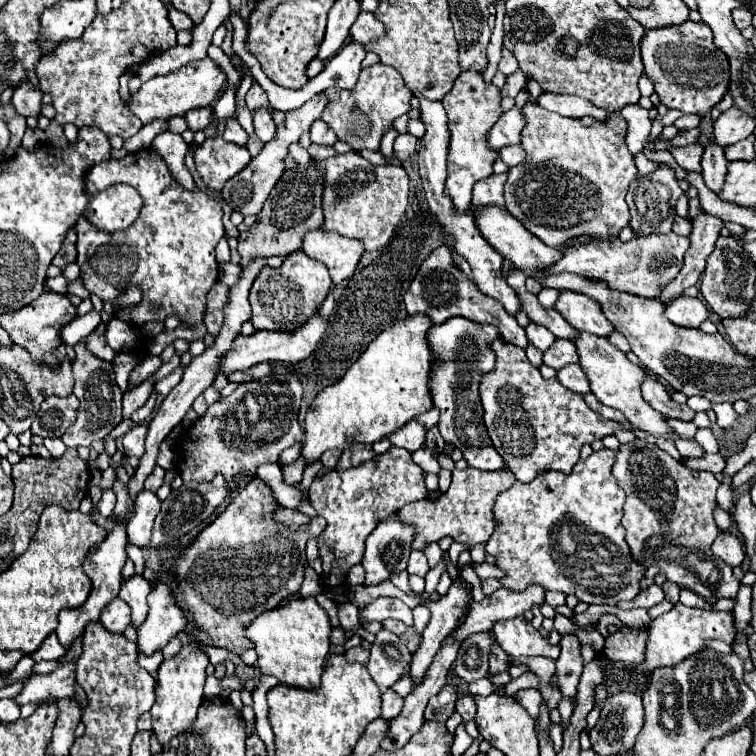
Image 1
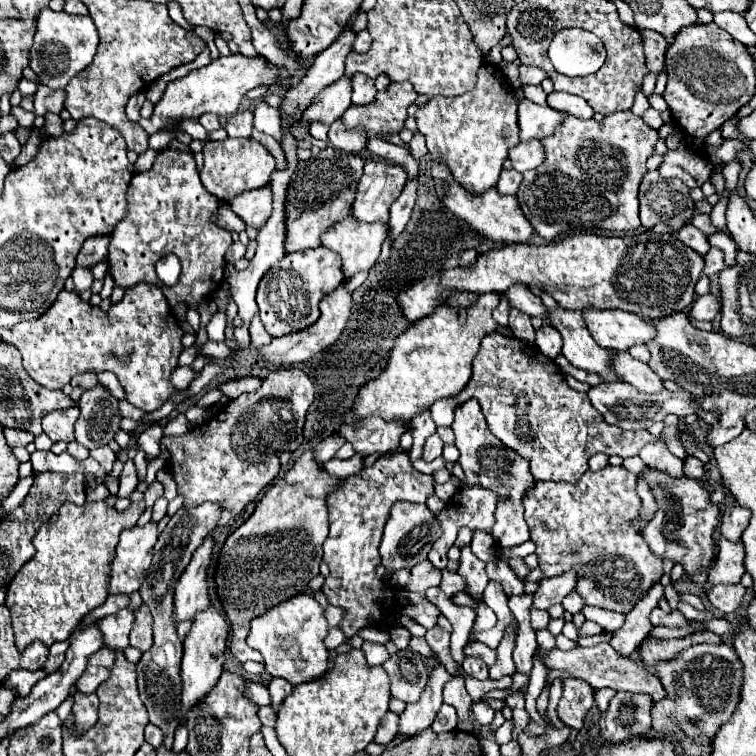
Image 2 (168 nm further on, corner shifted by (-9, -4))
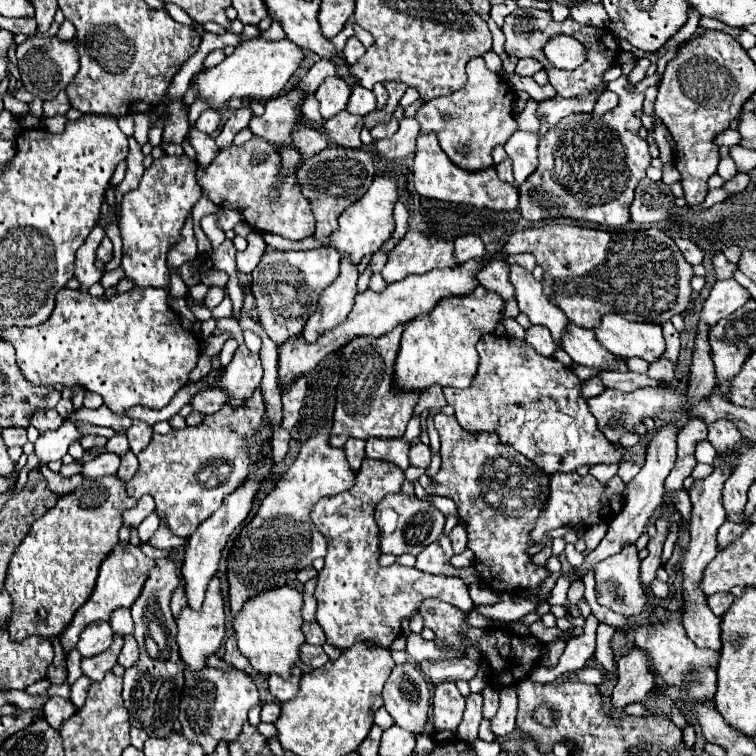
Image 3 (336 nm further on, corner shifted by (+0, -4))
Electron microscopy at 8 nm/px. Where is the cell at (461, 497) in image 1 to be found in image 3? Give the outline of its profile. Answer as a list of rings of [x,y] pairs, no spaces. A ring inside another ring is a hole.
[[[433,542],[417,556],[415,568],[429,572],[429,574],[441,574],[441,558],[443,558],[443,550],[437,542]]]

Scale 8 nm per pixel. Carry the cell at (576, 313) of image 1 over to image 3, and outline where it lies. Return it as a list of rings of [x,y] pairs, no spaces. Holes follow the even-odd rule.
[[[605,314],[593,332],[603,348],[621,358],[639,356],[647,362],[653,362],[665,350],[659,324],[629,322],[617,314]]]

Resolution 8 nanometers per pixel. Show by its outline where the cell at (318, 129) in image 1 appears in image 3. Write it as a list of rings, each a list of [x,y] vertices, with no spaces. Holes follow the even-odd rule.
[[[347,110],[325,120],[323,124],[323,130],[329,136],[329,140],[341,148],[363,148],[363,142],[359,138],[361,128],[361,116],[349,114]]]

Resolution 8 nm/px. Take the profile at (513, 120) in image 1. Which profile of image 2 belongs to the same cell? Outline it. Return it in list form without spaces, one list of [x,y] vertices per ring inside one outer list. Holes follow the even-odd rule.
[[[522,100],[518,106],[518,124],[520,124],[520,140],[528,142],[532,138],[546,138],[554,134],[556,126],[562,124],[566,118],[564,112],[558,112],[554,108],[538,106],[530,100]]]

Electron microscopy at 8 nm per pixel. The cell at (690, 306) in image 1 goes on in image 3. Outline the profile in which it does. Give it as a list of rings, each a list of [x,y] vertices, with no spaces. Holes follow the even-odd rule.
[[[733,278],[729,280],[719,280],[713,284],[709,296],[703,300],[699,318],[713,326],[717,324],[721,318],[729,316],[731,312],[735,312],[741,304],[745,304],[745,300],[749,300],[751,294]]]

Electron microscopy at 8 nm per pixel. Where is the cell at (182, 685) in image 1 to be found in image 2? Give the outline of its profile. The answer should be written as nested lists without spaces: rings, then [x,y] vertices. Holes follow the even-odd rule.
[[[214,606],[202,610],[190,632],[184,638],[184,658],[182,658],[182,712],[186,714],[200,698],[206,696],[218,682],[222,674],[224,664],[224,650],[226,650],[226,638],[228,638],[228,622],[222,612],[218,612]]]

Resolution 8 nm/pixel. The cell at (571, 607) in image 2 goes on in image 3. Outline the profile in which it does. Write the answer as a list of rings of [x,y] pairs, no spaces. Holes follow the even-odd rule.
[[[577,582],[577,584],[571,584],[569,586],[569,592],[567,592],[567,610],[569,606],[579,606],[579,602],[583,600],[583,582]]]

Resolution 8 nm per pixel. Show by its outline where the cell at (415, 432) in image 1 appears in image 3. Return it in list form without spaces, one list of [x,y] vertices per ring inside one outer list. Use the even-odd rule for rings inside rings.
[[[415,444],[409,452],[409,460],[411,460],[411,466],[417,466],[417,468],[427,468],[429,462],[431,462],[431,446],[429,444]]]

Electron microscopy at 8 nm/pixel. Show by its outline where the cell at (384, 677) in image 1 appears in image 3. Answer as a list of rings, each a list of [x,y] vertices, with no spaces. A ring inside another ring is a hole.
[[[413,662],[395,664],[383,688],[383,702],[395,724],[409,732],[423,734],[431,706],[431,692],[425,676]]]

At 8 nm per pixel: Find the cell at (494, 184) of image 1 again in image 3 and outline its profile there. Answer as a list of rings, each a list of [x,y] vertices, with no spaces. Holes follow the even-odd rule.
[[[505,158],[501,164],[495,166],[497,170],[497,176],[501,182],[507,182],[507,184],[515,184],[515,178],[513,178],[513,172],[511,172],[511,160]]]

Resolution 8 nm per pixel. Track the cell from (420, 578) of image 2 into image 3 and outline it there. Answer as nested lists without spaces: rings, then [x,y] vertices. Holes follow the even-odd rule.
[[[365,458],[357,472],[355,486],[347,490],[347,496],[337,494],[333,498],[319,500],[319,504],[311,512],[315,526],[327,540],[325,568],[317,574],[315,588],[317,622],[321,624],[327,642],[341,650],[361,640],[373,640],[381,648],[389,648],[389,644],[402,632],[402,621],[419,609],[427,598],[439,598],[463,612],[469,612],[473,608],[467,586],[457,578],[435,576],[399,564],[393,564],[389,568],[379,566],[377,560],[381,552],[377,550],[377,544],[380,530],[375,522],[375,506],[379,504],[379,500],[383,500],[383,496],[401,492],[403,480],[405,472],[399,466],[385,460]]]

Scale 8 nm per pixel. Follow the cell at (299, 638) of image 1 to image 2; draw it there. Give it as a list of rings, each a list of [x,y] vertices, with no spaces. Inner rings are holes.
[[[298,594],[294,600],[284,600],[270,608],[270,612],[254,618],[246,642],[264,656],[264,666],[270,676],[284,678],[296,686],[316,680],[328,670],[328,650],[324,646],[326,634],[328,624],[324,608],[314,600],[314,596]]]

